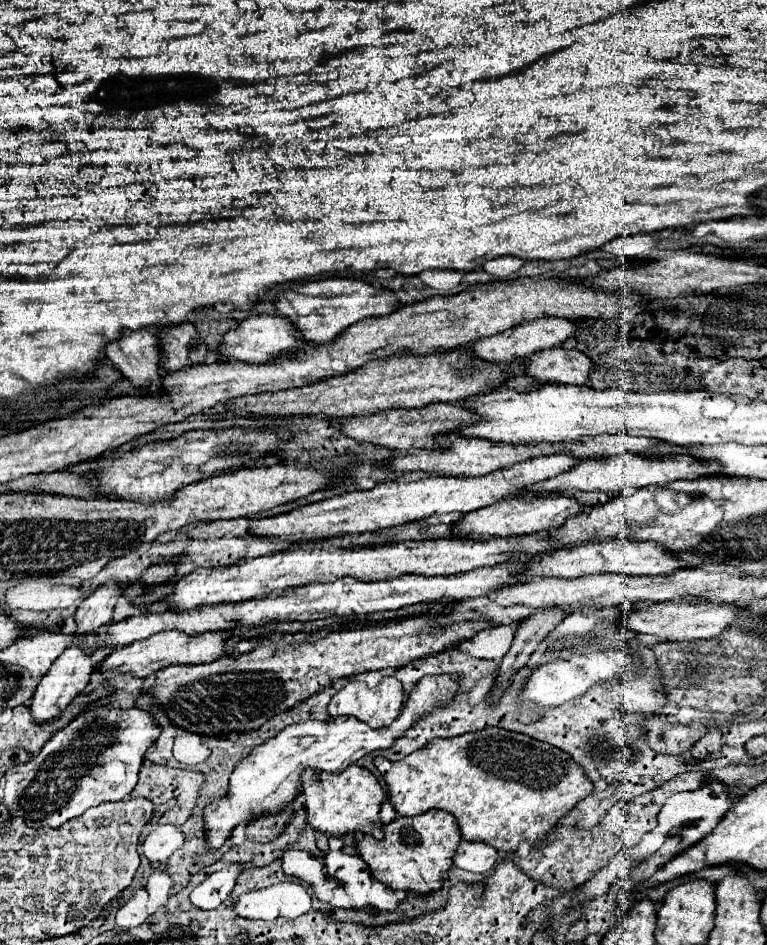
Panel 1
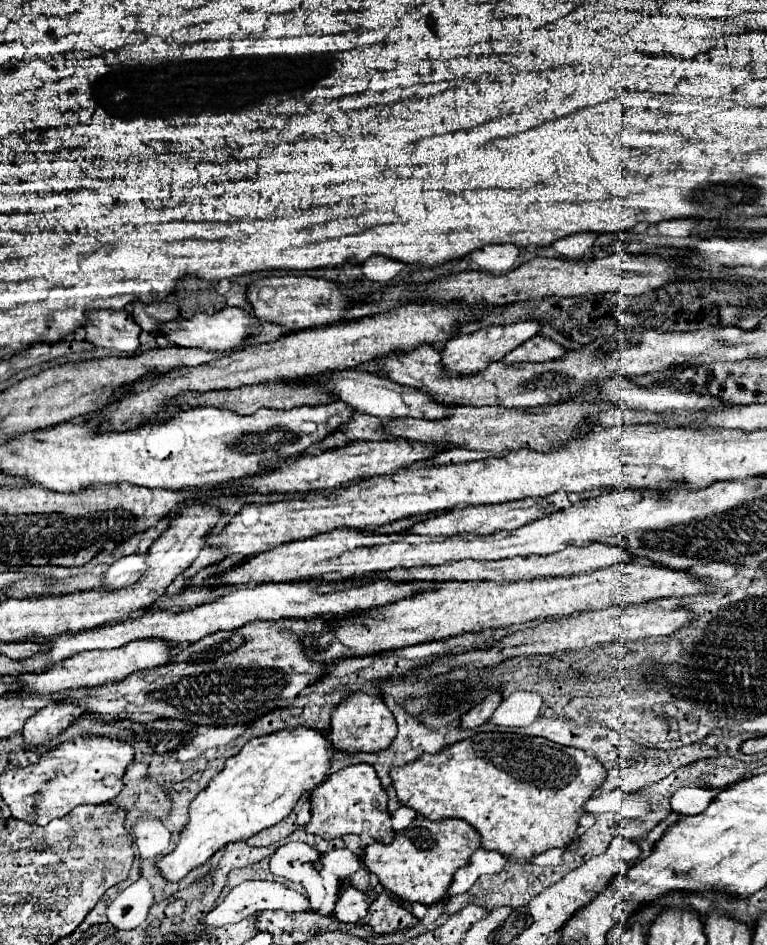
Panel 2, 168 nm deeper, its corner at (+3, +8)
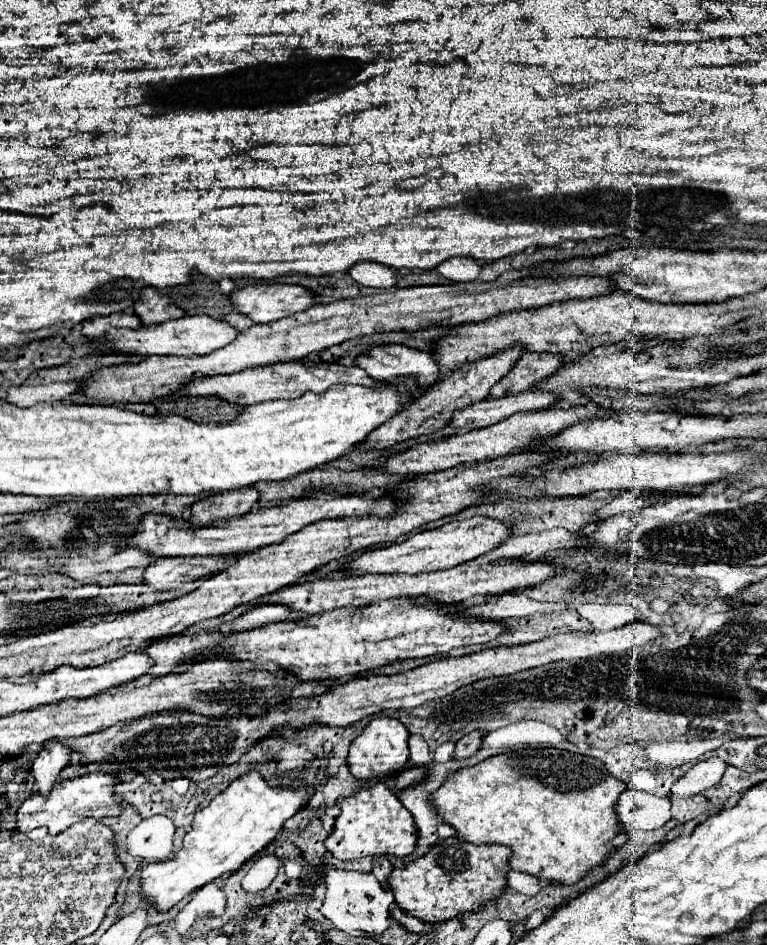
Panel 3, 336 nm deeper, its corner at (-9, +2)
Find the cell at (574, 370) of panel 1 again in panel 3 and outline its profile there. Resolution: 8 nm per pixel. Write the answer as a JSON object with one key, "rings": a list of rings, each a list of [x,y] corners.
{"rings":[[[526,352],[516,360],[514,368],[500,382],[492,386],[490,398],[502,398],[508,394],[524,392],[536,386],[538,382],[542,382],[542,378],[548,378],[550,374],[554,374],[560,366],[562,366],[562,360],[554,354]]]}

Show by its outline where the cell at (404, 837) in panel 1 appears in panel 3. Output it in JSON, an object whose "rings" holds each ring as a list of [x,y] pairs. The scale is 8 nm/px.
{"rings":[[[448,838],[444,842],[438,842],[426,856],[414,860],[414,862],[408,862],[400,870],[394,870],[388,878],[388,884],[390,884],[390,890],[394,892],[396,904],[402,910],[406,910],[408,914],[412,914],[414,918],[418,918],[422,922],[430,922],[430,924],[446,922],[456,916],[468,914],[468,912],[478,912],[482,904],[498,898],[498,894],[502,894],[502,890],[506,888],[506,874],[510,870],[510,866],[508,866],[510,854],[512,854],[512,850],[506,846],[498,846],[498,844],[478,846],[478,844],[464,842],[460,838]]]}

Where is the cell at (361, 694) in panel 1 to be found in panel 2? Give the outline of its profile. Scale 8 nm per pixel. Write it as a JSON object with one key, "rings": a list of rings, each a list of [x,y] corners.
{"rings":[[[354,692],[344,698],[332,712],[330,740],[338,750],[344,752],[378,752],[390,746],[396,736],[396,720],[380,696],[372,696],[366,692]]]}

